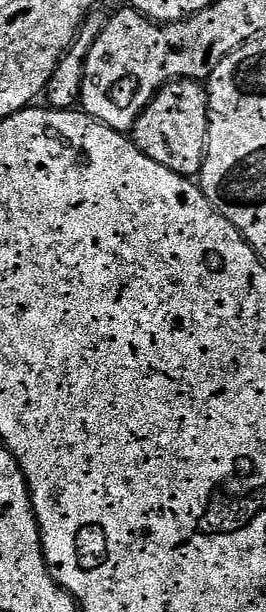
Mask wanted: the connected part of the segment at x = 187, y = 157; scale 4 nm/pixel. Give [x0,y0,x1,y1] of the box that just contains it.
[131,81,209,179]

